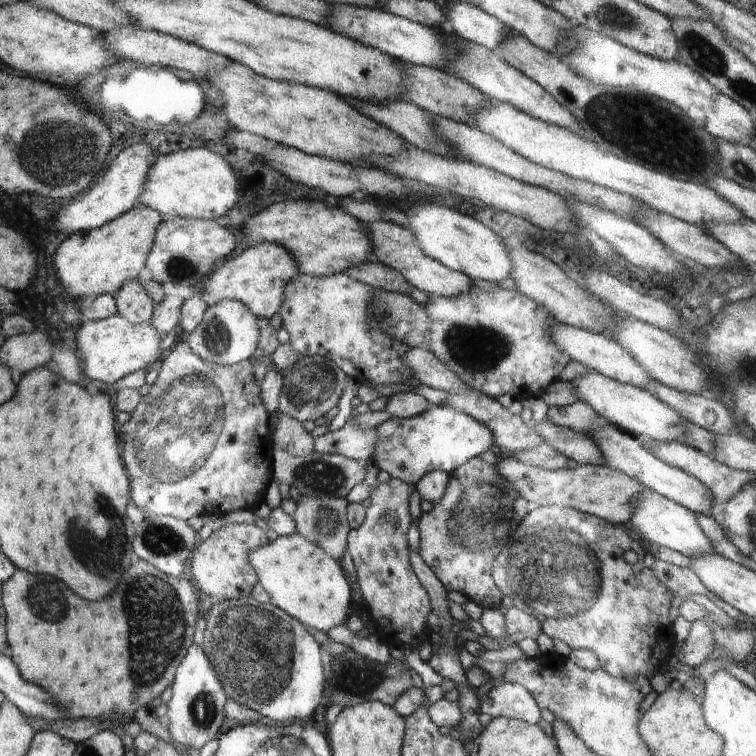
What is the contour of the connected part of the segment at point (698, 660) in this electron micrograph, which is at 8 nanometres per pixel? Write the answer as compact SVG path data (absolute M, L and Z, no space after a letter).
M701 619L692 623L688 638L682 644L677 644L674 654L682 664L694 669L704 665L704 662L708 660L708 654L712 652L710 628Z

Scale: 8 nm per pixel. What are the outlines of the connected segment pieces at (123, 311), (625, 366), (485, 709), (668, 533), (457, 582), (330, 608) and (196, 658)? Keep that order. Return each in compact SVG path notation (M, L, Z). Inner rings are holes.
M135 279L123 286L114 296L114 302L117 313L132 324L149 323L154 315L155 302Z
M557 323L554 330L554 342L568 354L572 361L577 361L587 370L602 374L612 380L635 385L638 389L644 389L644 386L653 380L652 376L648 376L648 370L636 362L626 349L620 348L605 332L594 333L587 329Z
M516 683L496 685L480 698L481 713L492 719L505 717L526 724L538 725L541 719L539 707L524 686Z
M646 488L635 497L633 505L634 515L630 523L639 530L642 539L652 547L665 546L690 558L715 554L712 542L708 540L708 536L704 534L696 520L696 514L690 509Z
M487 452L471 459L459 470L450 472L450 482L444 500L440 504L433 504L432 510L422 513L418 519L420 558L436 574L447 592L460 592L468 601L488 609L504 608L504 592L500 592L500 584L495 584L492 576L496 570L496 560L499 560L500 554L505 552L508 544L512 544L512 536L516 535L516 528L519 528L520 522L527 519L538 507L520 497L515 488L512 488L512 484L504 476L500 476L500 459L500 454Z
M296 533L292 536L278 537L274 542L269 542L262 548L256 548L250 553L250 562L259 576L260 584L270 596L274 606L282 609L295 620L300 620L301 624L308 624L309 629L318 632L321 637L328 630L344 625L353 590L350 590L350 582L348 582L342 566L334 558L331 558L330 554L326 554L324 548L308 542L306 538L302 538L300 534Z
M198 644L188 650L179 665L175 683L172 684L172 697L167 705L168 731L170 740L176 746L192 748L198 752L207 742L216 739L226 715L227 694L210 658Z

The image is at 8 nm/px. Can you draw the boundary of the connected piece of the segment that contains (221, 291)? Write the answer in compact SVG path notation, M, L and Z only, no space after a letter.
M263 242L250 245L236 258L226 260L207 277L199 289L208 307L220 304L223 300L236 300L246 305L257 318L270 319L283 307L287 285L297 275L299 264L284 246Z

